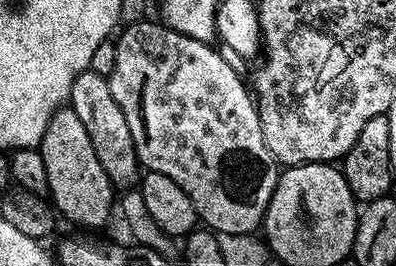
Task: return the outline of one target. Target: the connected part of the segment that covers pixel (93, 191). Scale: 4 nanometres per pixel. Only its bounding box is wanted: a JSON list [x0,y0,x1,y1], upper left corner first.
[37,108,117,226]

